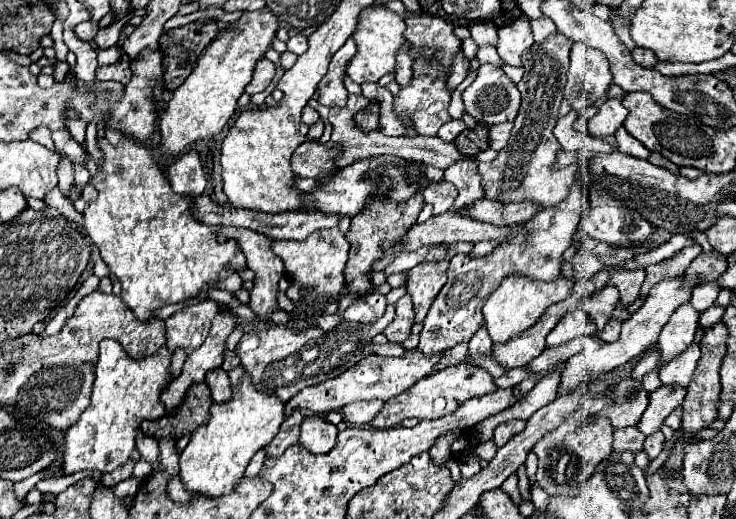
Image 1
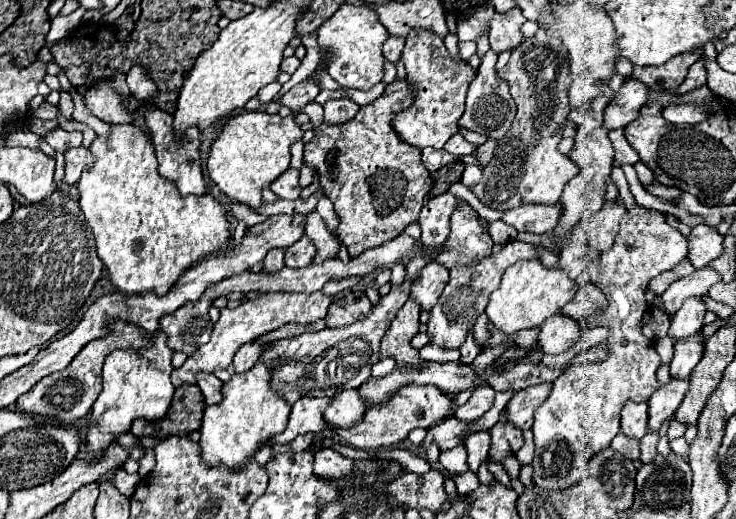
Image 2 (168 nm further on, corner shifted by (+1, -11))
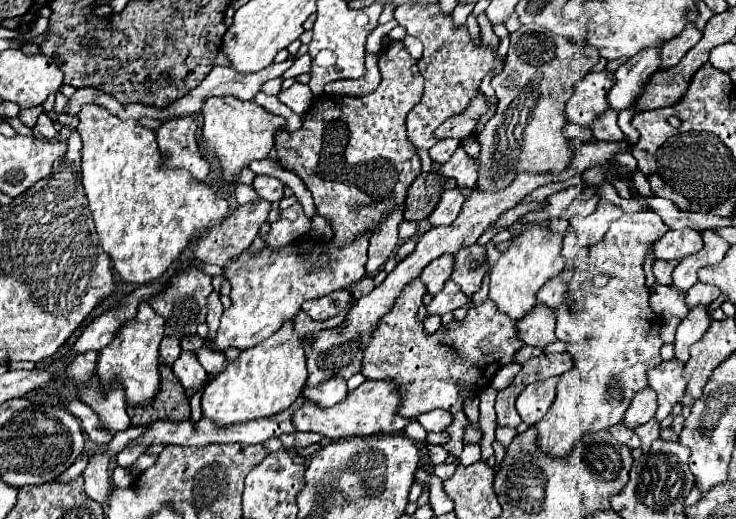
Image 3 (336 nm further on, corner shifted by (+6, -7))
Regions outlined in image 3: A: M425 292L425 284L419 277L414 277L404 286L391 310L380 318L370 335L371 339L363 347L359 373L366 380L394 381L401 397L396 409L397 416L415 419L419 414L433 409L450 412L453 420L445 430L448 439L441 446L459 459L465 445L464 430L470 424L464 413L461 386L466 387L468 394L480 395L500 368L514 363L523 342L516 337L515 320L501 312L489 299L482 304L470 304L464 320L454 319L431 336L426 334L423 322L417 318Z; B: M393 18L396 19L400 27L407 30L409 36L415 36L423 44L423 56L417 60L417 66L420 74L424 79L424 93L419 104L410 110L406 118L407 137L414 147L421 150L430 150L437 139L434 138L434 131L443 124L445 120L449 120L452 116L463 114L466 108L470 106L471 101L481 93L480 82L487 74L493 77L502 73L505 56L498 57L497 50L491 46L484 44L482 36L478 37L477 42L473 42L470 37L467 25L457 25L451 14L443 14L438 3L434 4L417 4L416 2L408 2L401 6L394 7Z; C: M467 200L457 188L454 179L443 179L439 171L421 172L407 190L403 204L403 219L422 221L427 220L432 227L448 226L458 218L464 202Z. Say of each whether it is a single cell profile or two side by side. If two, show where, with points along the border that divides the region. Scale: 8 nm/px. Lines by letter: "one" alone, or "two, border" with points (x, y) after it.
A: one
B: one
C: two, border (456, 187), (448, 188), (439, 197), (427, 219)

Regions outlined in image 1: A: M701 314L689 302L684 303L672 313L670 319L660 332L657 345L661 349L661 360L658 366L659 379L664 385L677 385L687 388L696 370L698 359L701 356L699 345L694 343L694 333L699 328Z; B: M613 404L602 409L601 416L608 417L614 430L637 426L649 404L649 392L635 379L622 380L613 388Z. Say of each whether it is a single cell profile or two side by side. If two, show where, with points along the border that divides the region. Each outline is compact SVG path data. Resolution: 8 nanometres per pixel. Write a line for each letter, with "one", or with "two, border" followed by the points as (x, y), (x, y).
A: two, border (693, 342), (676, 356), (659, 366)
B: one

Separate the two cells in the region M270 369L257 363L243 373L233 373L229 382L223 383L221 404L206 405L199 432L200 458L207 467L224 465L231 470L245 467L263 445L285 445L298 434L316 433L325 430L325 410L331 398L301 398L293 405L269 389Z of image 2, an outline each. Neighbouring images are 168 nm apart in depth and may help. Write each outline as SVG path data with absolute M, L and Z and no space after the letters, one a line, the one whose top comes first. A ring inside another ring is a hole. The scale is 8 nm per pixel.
M262 363L243 373L233 373L229 382L223 383L221 404L206 405L198 443L200 458L207 467L224 465L231 470L242 469L261 446L285 430L292 405L269 389L270 377L270 369Z
M301 398L292 405L285 430L268 440L268 445L285 445L293 441L298 434L316 433L325 430L325 410L331 405L331 398Z

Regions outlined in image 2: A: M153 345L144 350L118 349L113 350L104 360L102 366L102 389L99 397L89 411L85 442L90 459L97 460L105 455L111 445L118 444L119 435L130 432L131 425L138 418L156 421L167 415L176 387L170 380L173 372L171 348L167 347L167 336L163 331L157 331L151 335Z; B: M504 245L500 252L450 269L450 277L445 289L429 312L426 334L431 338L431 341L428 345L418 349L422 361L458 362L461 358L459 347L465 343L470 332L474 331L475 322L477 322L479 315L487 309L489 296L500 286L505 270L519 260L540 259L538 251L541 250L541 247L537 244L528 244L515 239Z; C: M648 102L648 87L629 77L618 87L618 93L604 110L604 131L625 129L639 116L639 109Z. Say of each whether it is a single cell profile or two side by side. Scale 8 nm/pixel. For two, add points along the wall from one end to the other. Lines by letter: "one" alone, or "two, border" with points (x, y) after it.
A: one
B: two, border (429, 344), (431, 343), (445, 349), (458, 350)
C: one

